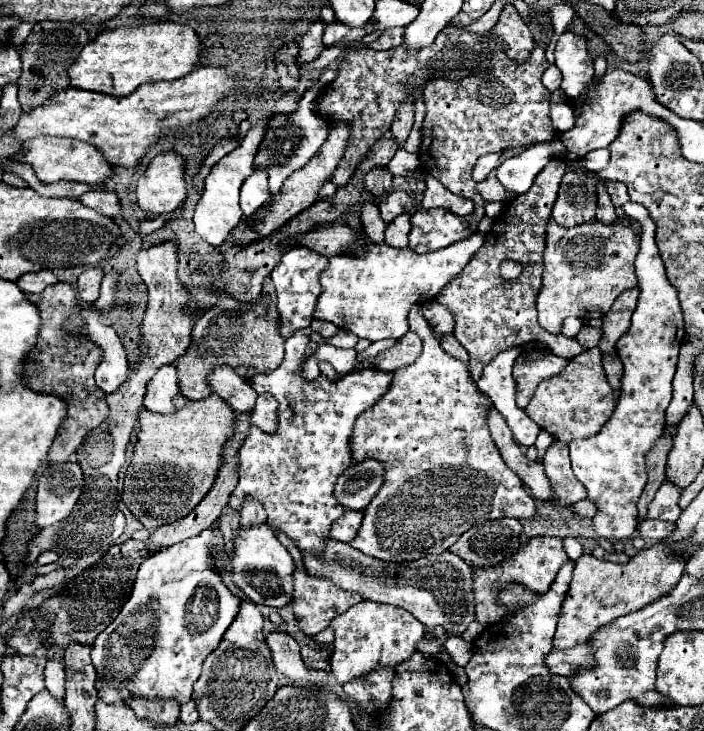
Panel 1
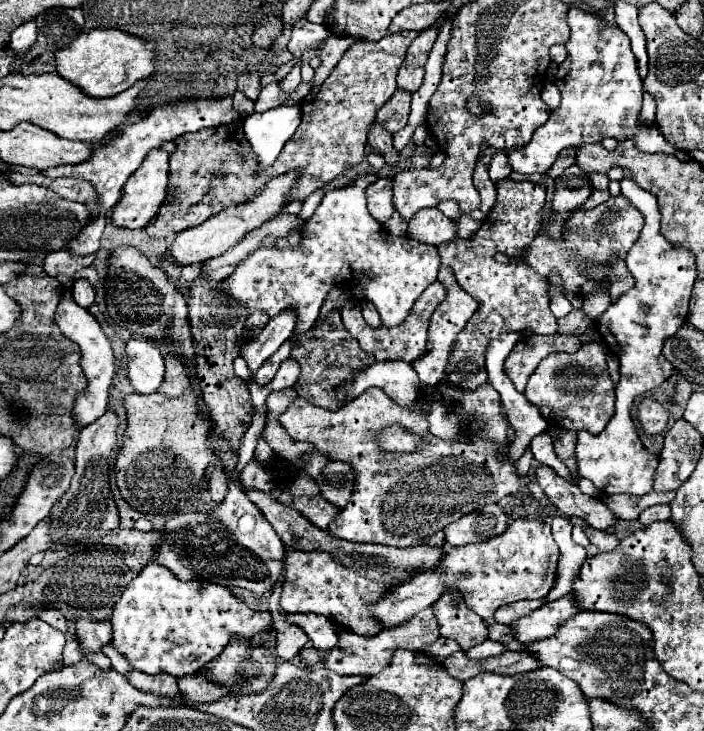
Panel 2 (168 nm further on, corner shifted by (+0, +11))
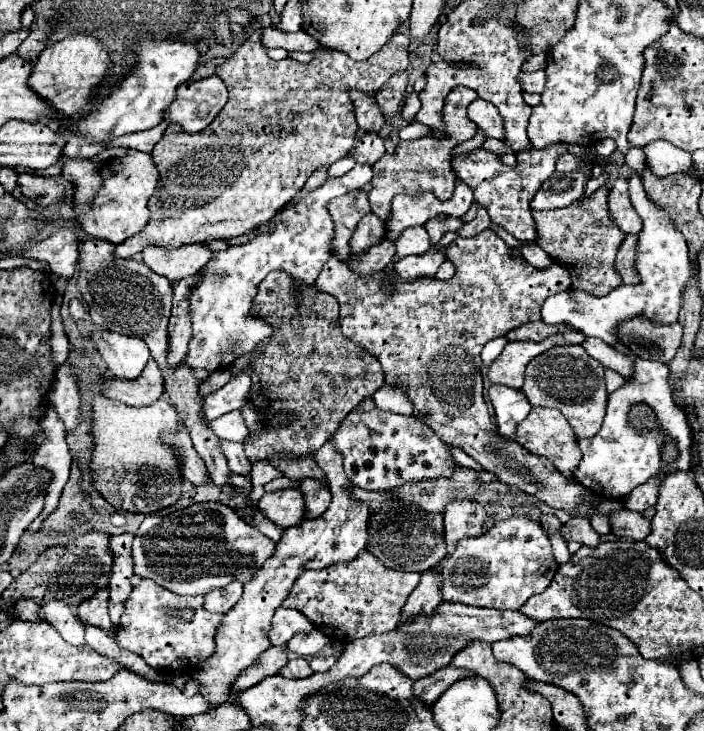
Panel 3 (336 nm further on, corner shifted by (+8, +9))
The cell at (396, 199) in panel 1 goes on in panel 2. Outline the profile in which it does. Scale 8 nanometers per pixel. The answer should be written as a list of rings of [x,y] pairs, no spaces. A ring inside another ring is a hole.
[[[379,176],[375,184],[367,186],[367,208],[379,224],[387,222],[393,216],[393,178]]]

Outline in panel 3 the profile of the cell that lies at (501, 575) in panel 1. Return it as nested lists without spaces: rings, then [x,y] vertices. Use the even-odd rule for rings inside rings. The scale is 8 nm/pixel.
[[[507,518],[487,528],[483,532],[483,538],[473,538],[473,540],[469,538],[469,540],[457,542],[455,550],[439,562],[439,570],[443,576],[443,600],[481,606],[481,608],[517,610],[525,604],[527,598],[531,598],[533,594],[541,594],[549,586],[557,568],[559,564],[553,558],[551,542],[545,536],[539,522],[533,522],[529,518]]]

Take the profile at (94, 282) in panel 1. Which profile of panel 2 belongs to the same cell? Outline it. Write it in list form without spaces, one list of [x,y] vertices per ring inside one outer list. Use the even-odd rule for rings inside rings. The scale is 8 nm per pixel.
[[[79,278],[75,280],[73,284],[73,300],[83,306],[83,308],[89,308],[95,300],[95,292],[93,292],[93,286],[85,280],[85,278]]]

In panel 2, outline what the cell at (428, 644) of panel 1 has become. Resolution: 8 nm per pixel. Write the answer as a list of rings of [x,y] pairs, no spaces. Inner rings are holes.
[[[427,608],[419,614],[415,614],[407,624],[401,624],[399,628],[389,628],[389,630],[383,630],[379,632],[379,636],[359,636],[351,630],[343,630],[339,634],[339,642],[333,650],[329,650],[327,658],[325,658],[325,666],[337,674],[343,674],[343,676],[351,676],[351,674],[357,674],[357,676],[365,676],[365,678],[371,678],[375,676],[375,672],[387,668],[387,664],[391,662],[391,656],[397,648],[407,648],[407,650],[423,650],[425,646],[431,646],[435,644],[435,640],[439,640],[439,624],[433,616],[433,612]]]

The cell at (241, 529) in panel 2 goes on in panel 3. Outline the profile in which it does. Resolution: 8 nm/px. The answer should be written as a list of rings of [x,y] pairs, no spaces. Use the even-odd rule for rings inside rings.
[[[199,502],[199,504],[191,504],[185,510],[171,512],[167,516],[155,516],[155,514],[147,516],[135,534],[131,556],[133,556],[133,570],[139,578],[151,578],[159,586],[179,596],[183,594],[197,596],[197,594],[207,594],[213,588],[223,588],[231,582],[241,582],[241,584],[249,582],[273,552],[275,552],[275,542],[263,536],[255,526],[241,520],[235,510],[217,502]]]

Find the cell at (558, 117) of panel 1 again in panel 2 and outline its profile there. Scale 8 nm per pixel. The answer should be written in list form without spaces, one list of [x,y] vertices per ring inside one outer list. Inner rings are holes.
[[[547,82],[547,84],[543,86],[541,98],[543,98],[543,102],[545,102],[551,110],[555,110],[555,108],[559,108],[559,102],[561,102],[561,92],[555,88],[555,84],[553,84],[553,82]]]

